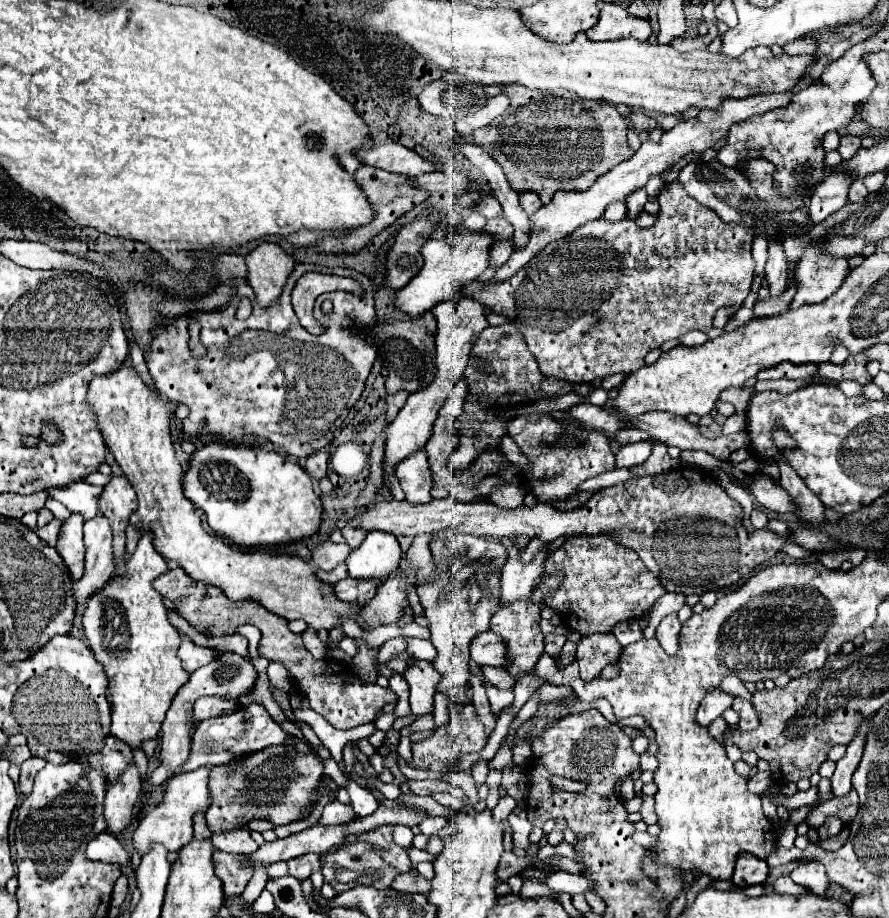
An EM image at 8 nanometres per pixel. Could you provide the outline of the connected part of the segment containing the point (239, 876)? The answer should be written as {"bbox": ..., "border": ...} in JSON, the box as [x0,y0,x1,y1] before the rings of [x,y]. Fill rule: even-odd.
{"bbox":[215,850,253,902],"border":[[[217,850],[215,854],[217,860],[217,876],[223,880],[223,892],[225,892],[225,902],[233,896],[243,894],[247,882],[253,876],[251,868],[241,868],[239,866],[239,856],[227,854]]]}

